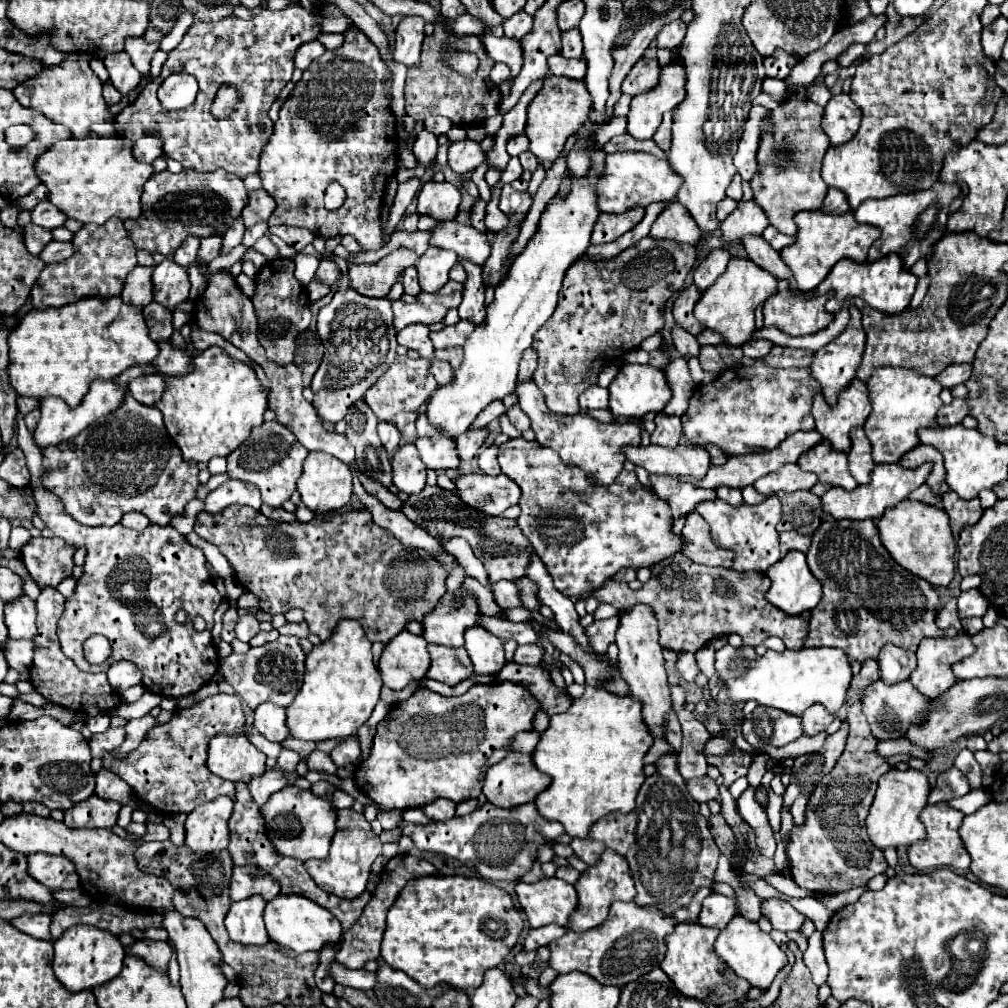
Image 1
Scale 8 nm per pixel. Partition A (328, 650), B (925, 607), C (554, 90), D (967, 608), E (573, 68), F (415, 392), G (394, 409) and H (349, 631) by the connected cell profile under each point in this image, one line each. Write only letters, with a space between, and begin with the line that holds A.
A H
B
C
D
E
F G

